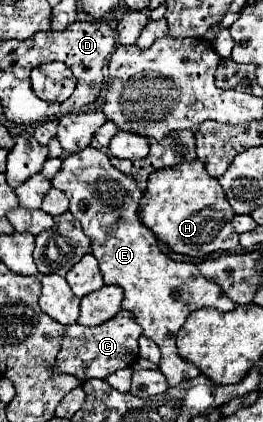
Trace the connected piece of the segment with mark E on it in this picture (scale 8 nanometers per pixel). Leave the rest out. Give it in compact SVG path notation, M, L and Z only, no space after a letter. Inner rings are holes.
M87 147L81 153L67 155L63 159L63 165L59 169L59 173L51 179L51 184L57 189L61 189L67 199L69 199L69 211L79 219L83 233L91 239L91 253L97 257L101 271L103 271L103 279L107 285L119 285L123 289L123 309L135 313L137 323L143 327L143 335L153 339L157 343L157 347L161 349L163 357L159 363L159 371L165 375L169 387L179 385L185 379L193 379L195 375L195 367L189 365L185 359L181 359L177 355L177 347L175 347L175 335L181 329L181 325L185 323L185 317L195 311L195 309L203 309L203 307L215 307L219 311L231 311L235 309L235 303L219 289L219 285L215 285L213 281L207 281L197 265L193 263L179 263L169 259L157 245L157 237L151 233L151 229L147 229L141 219L139 219L139 199L143 197L143 193L137 189L137 183L127 177L125 173L121 173L119 169L115 169L109 161L109 157L95 147ZM101 201L117 201L117 207L111 205L103 205Z

